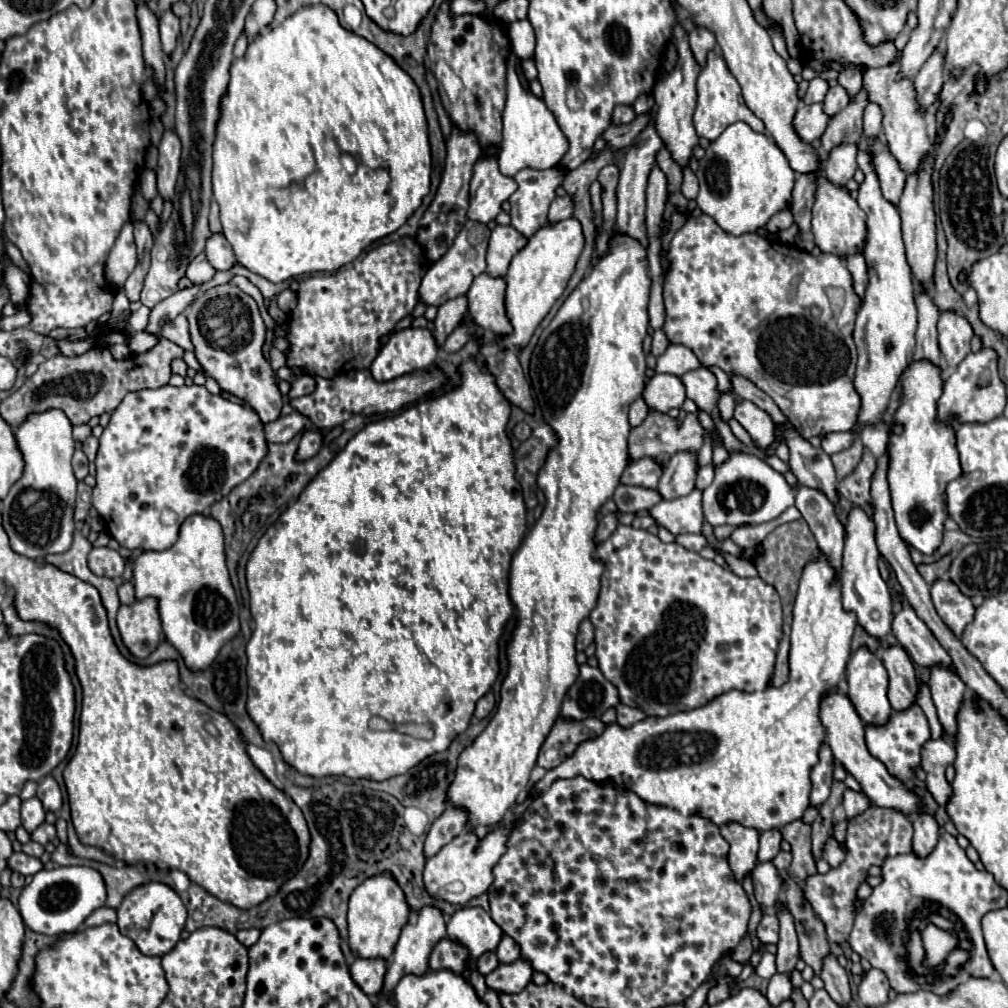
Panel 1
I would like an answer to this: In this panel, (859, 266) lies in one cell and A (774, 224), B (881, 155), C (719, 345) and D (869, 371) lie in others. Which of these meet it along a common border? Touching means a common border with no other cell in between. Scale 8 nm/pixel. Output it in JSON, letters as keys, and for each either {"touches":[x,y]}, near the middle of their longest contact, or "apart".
{"A":"apart","B":"apart","C":{"touches":[851,278]},"D":{"touches":[867,274]}}

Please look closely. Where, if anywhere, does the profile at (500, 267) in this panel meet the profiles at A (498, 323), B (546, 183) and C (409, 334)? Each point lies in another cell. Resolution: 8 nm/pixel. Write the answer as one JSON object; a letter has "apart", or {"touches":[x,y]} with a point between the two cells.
{"A":{"touches":[493,275]},"B":{"touches":[519,231]},"C":"apart"}

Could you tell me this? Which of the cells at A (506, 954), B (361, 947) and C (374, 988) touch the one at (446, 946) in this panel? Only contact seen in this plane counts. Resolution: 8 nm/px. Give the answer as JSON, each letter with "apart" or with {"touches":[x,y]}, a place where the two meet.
{"A":"apart","B":"apart","C":"apart"}

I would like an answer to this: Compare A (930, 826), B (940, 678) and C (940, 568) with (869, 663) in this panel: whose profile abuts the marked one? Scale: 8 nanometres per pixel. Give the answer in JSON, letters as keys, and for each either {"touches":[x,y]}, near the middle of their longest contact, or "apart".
{"A":"apart","B":"apart","C":"apart"}

